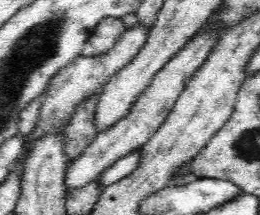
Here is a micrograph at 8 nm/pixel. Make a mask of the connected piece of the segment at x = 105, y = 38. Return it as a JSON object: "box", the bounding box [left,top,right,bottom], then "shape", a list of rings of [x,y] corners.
{"box":[81,17,127,57],"shape":[[[106,17],[98,23],[93,33],[84,40],[81,55],[84,57],[98,57],[108,53],[116,41],[124,35],[127,27],[122,18]]]}

